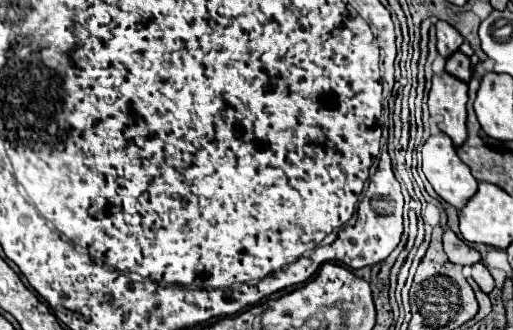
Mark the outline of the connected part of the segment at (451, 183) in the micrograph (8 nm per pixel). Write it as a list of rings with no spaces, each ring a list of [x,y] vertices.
[[[445,133],[431,135],[425,141],[423,173],[437,195],[455,209],[461,209],[477,191],[477,179],[473,179],[469,167],[459,159],[453,141]]]

